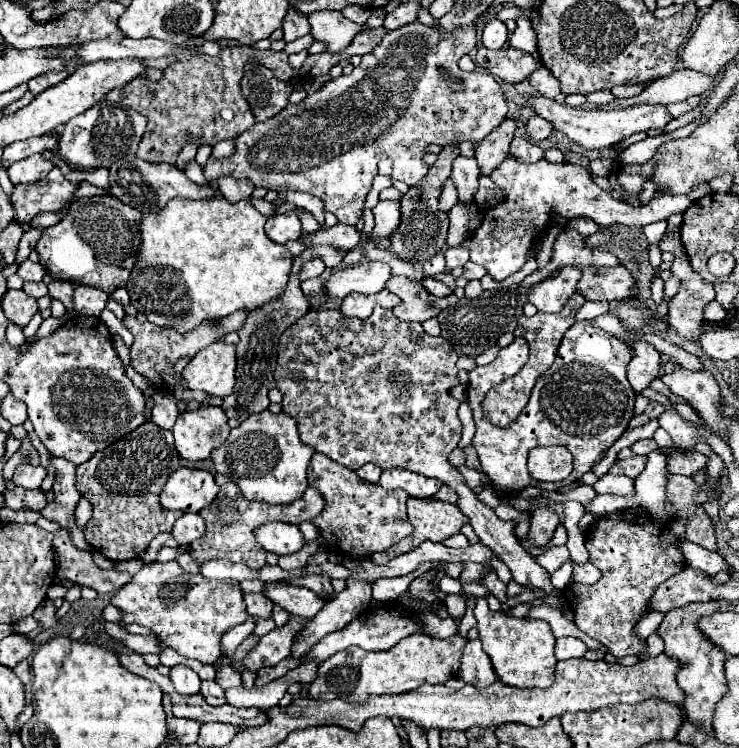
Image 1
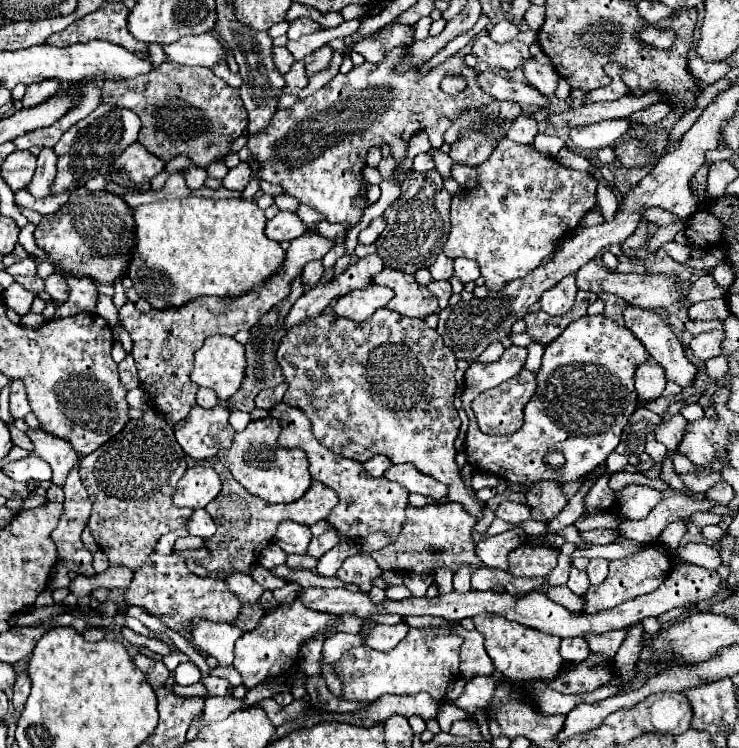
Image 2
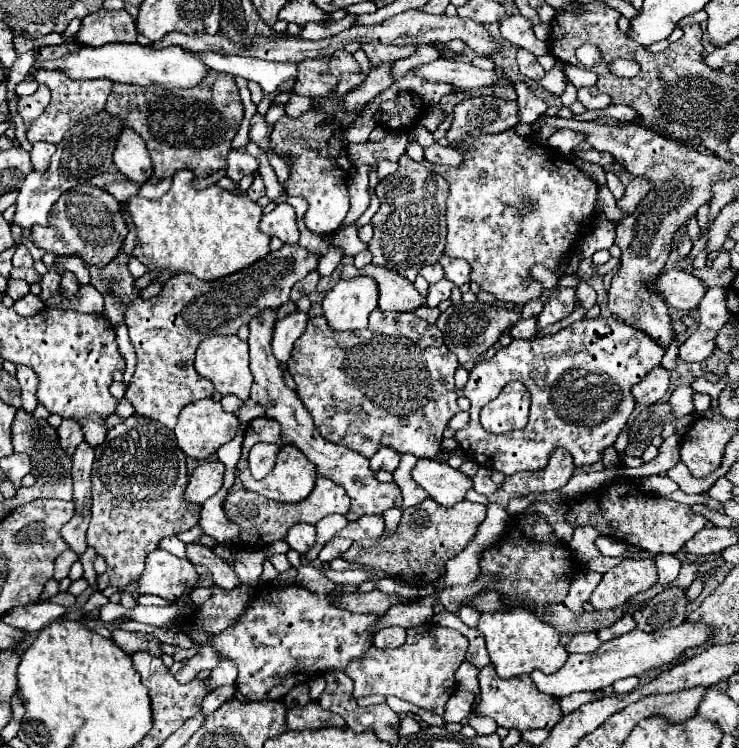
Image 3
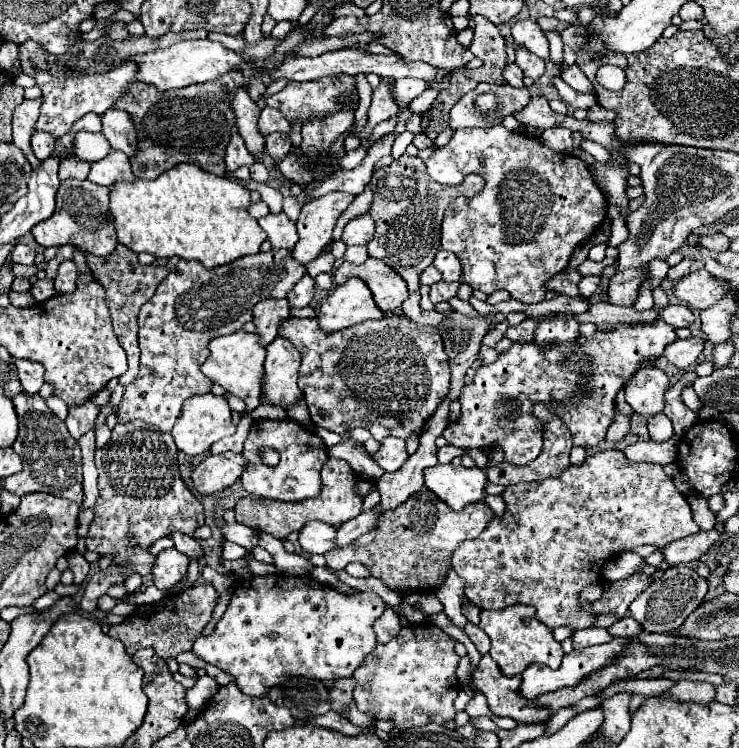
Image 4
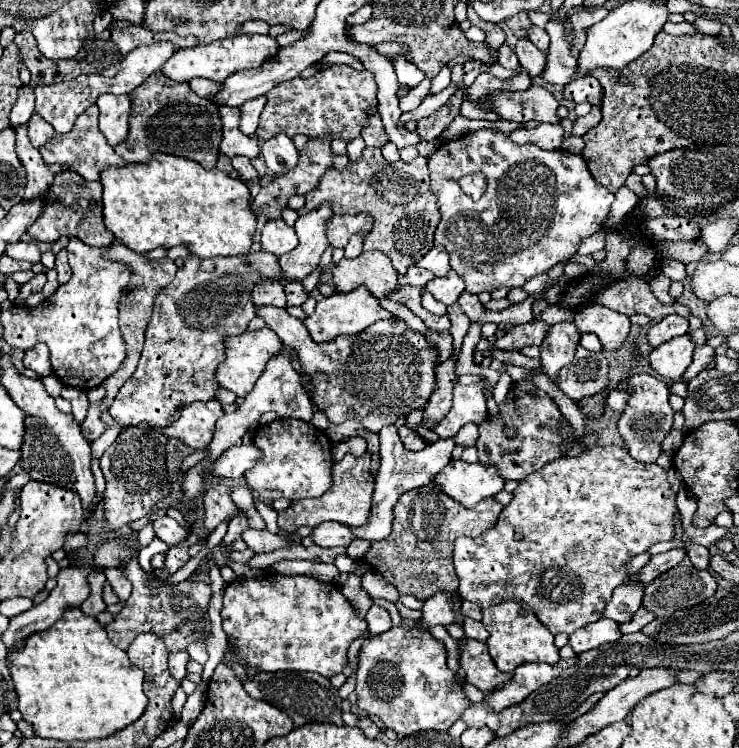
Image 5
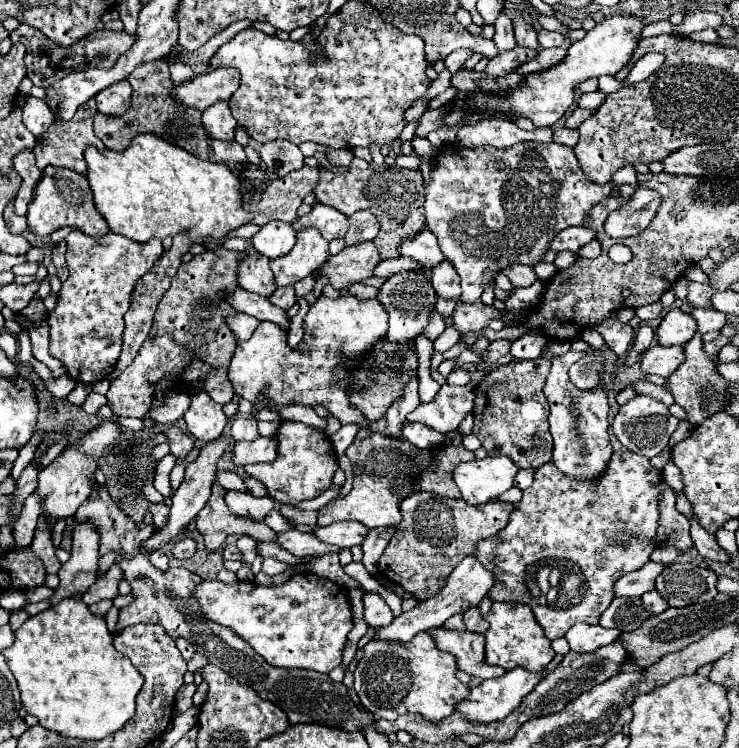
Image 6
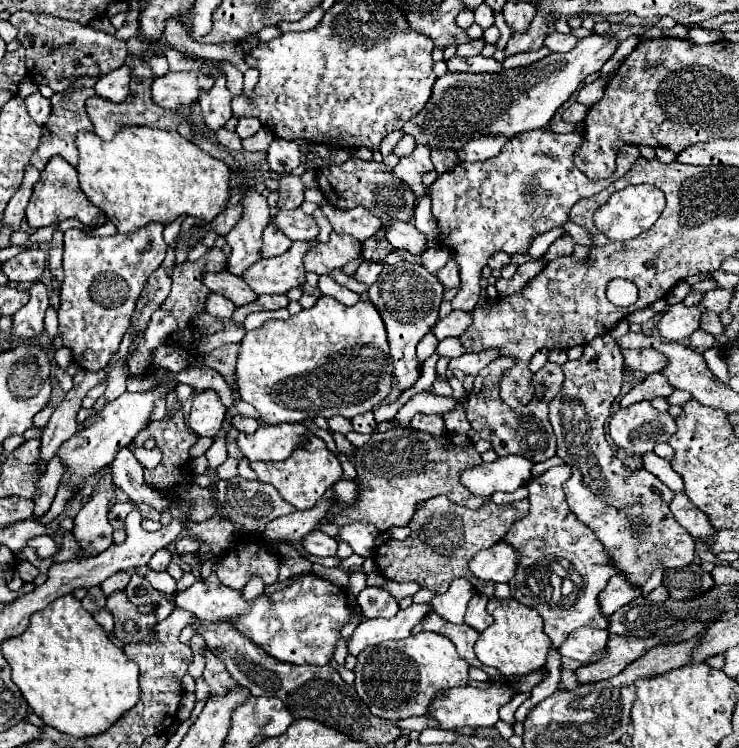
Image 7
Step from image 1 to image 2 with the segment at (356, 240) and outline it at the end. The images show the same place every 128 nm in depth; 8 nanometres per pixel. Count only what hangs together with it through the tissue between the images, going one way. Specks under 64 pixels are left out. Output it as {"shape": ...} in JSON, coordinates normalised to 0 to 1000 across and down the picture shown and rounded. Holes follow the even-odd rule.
{"shape":[[[414,307],[409,316],[392,324],[384,364],[368,369],[368,374],[363,374],[357,382],[319,401],[292,401],[279,396],[273,401],[260,401],[260,406],[252,406],[249,412],[203,414],[200,420],[187,417],[179,404],[171,404],[162,412],[162,430],[179,449],[181,457],[179,476],[189,500],[189,516],[200,524],[203,535],[208,537],[208,545],[217,553],[230,556],[235,564],[244,564],[249,556],[254,556],[257,545],[265,543],[265,524],[268,524],[268,519],[257,508],[257,497],[263,489],[263,471],[276,460],[276,455],[290,447],[317,449],[325,441],[338,441],[346,433],[346,428],[357,422],[357,417],[363,417],[373,404],[390,396],[392,377],[401,366],[409,364],[411,353],[422,348],[436,348],[438,340],[449,334],[449,329],[455,329],[452,321],[444,321],[425,307]]]}

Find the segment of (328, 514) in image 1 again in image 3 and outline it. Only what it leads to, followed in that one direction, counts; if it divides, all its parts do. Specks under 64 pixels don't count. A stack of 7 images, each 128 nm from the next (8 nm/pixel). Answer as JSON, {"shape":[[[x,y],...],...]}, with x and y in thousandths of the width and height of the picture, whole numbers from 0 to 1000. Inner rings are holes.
{"shape":[[[368,414],[355,417],[346,428],[341,428],[336,433],[336,439],[338,439],[338,449],[336,449],[338,495],[344,500],[344,513],[341,513],[338,532],[346,535],[352,543],[357,543],[363,559],[379,564],[379,570],[382,570],[379,594],[395,594],[403,602],[409,602],[414,607],[414,612],[428,623],[428,631],[433,636],[447,639],[452,647],[460,647],[468,655],[468,660],[474,663],[474,682],[468,684],[471,698],[479,698],[479,695],[484,695],[495,687],[520,687],[520,682],[525,682],[525,679],[547,679],[544,676],[544,658],[541,658],[536,644],[528,644],[528,647],[512,644],[506,639],[506,631],[501,628],[498,615],[493,610],[487,610],[484,604],[476,604],[471,599],[460,599],[457,594],[449,594],[449,591],[438,588],[428,578],[422,556],[411,545],[411,540],[406,537],[401,524],[387,519],[387,513],[382,508],[382,495],[376,492],[376,484],[368,476],[365,455],[368,455],[371,433],[373,433],[373,420]],[[349,592],[337,604],[337,627],[346,642],[360,636],[371,624],[379,594]]]}

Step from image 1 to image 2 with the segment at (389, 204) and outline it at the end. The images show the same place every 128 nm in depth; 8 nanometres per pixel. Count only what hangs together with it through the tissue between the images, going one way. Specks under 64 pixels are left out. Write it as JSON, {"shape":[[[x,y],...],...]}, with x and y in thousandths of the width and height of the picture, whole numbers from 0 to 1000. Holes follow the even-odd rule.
{"shape":[[[514,289],[514,291],[506,291],[506,294],[501,297],[501,302],[487,310],[487,316],[484,316],[487,326],[506,326],[506,324],[512,321],[512,316],[517,313],[520,305],[522,305],[522,294],[520,294],[517,289]]]}

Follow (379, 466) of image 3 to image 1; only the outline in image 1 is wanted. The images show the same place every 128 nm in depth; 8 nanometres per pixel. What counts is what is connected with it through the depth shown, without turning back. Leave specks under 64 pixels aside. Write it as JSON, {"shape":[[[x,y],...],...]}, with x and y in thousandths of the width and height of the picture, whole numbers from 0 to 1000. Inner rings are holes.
{"shape":[[[493,620],[490,626],[484,626],[482,628],[482,634],[490,639],[490,642],[495,642],[495,644],[503,644],[503,647],[509,647],[512,644],[512,639],[514,639],[514,626],[509,626],[506,620]]]}

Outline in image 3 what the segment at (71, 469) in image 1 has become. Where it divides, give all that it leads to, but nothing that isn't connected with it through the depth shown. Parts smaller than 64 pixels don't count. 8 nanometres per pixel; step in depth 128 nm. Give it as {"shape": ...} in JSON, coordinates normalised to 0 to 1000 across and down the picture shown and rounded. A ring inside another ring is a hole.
{"shape":[[[84,561],[78,572],[78,588],[81,588],[81,596],[89,602],[89,607],[97,610],[106,594],[114,588],[114,578],[108,578],[108,570],[103,570],[103,561]]]}

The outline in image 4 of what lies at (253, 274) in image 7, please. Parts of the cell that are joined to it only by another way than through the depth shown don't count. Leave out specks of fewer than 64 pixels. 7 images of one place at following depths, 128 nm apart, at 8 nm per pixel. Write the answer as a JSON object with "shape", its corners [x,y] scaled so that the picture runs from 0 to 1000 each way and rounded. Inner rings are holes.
{"shape":[[[449,257],[409,275],[401,297],[406,321],[398,329],[398,345],[406,353],[425,348],[441,326],[449,324],[449,307],[457,289],[474,275],[479,262],[465,257]]]}

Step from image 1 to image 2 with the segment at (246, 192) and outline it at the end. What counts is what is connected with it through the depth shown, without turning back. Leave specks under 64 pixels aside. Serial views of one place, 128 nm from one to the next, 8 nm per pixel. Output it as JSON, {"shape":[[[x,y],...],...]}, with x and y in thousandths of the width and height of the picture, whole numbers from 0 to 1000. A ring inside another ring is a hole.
{"shape":[[[325,217],[319,225],[314,225],[314,227],[303,235],[300,249],[303,249],[306,254],[327,257],[327,254],[333,251],[333,246],[338,243],[341,235],[344,235],[344,233],[341,233],[341,225],[338,225],[333,217]]]}

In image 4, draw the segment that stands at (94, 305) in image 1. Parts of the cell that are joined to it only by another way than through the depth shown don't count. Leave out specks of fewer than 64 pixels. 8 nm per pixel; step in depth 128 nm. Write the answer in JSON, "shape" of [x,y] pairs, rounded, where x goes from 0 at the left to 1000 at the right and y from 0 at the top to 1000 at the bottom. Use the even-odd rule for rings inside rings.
{"shape":[[[89,348],[81,353],[78,369],[76,369],[76,390],[78,393],[97,393],[103,388],[103,374],[106,374],[106,361],[97,348]]]}

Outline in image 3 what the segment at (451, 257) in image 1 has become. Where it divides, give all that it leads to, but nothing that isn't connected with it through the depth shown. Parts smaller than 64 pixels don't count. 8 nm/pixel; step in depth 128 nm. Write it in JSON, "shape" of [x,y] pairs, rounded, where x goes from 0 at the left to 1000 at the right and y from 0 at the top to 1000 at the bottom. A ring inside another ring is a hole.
{"shape":[[[590,350],[590,353],[574,356],[568,366],[571,366],[582,380],[585,380],[585,377],[593,377],[593,374],[598,374],[598,372],[601,372],[601,358],[598,358],[598,353],[595,353],[595,350]]]}

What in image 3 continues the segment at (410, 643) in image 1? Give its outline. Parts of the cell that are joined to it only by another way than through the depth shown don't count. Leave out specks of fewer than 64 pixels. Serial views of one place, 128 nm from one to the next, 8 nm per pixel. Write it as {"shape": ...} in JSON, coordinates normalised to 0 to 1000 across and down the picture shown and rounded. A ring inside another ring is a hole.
{"shape":[[[568,834],[563,840],[552,840],[552,856],[547,864],[530,869],[514,869],[501,864],[495,874],[484,882],[476,882],[468,890],[468,901],[479,909],[476,930],[536,930],[549,936],[566,947],[582,949],[587,955],[601,955],[601,941],[617,925],[614,898],[628,885],[628,866],[633,856],[617,842],[595,840],[593,834]]]}

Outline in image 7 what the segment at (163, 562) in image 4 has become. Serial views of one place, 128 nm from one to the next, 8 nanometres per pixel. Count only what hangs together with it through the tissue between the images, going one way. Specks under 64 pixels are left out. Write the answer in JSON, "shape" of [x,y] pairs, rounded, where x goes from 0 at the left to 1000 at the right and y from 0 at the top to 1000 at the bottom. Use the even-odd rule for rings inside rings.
{"shape":[[[246,717],[244,722],[238,722],[235,730],[238,730],[241,741],[252,741],[252,738],[268,738],[271,725],[265,719],[260,719],[260,717]]]}

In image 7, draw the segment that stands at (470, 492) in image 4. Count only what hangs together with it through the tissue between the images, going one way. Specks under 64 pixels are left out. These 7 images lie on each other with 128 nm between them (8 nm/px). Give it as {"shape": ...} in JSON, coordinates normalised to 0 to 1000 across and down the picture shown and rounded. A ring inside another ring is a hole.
{"shape":[[[679,610],[663,620],[652,618],[625,631],[622,644],[641,663],[666,663],[668,658],[696,658],[717,636],[720,618],[706,610]]]}

